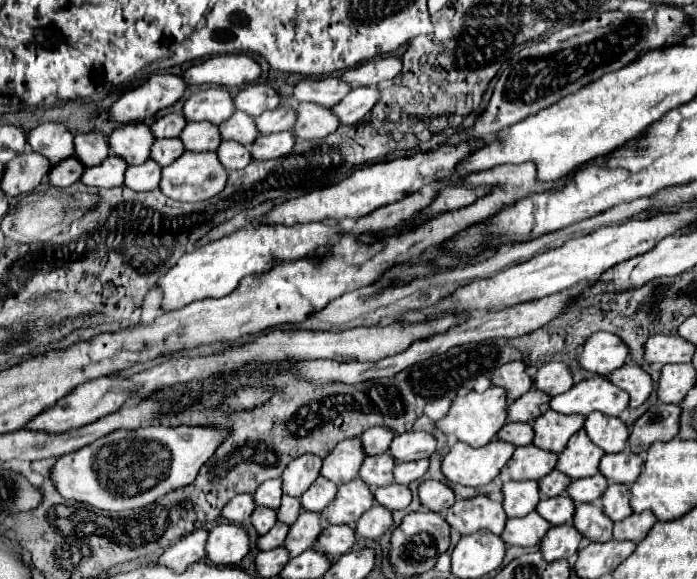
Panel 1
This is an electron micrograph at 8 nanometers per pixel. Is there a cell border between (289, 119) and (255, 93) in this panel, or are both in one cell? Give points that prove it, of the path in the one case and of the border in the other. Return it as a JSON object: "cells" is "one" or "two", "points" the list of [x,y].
{"cells":"two","points":[[255,119],[258,116],[261,116],[266,110],[273,110],[274,108],[277,108],[281,103]]}

